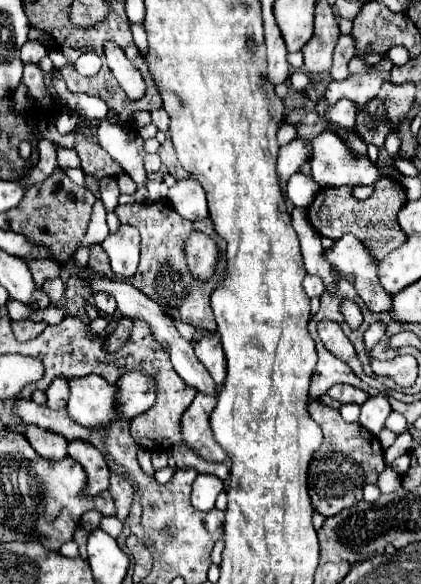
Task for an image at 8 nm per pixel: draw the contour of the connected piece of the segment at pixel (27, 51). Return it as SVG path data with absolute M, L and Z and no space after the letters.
M26 42L20 50L20 60L24 64L36 64L42 56L46 56L46 48L40 42Z

